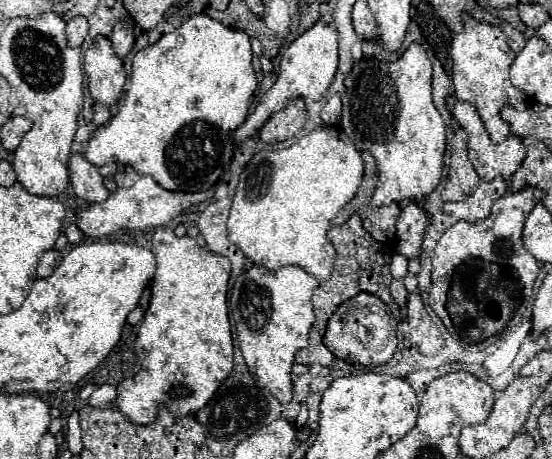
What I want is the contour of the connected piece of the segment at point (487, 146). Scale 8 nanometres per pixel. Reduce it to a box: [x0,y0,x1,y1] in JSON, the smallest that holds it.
[446,95,524,179]

